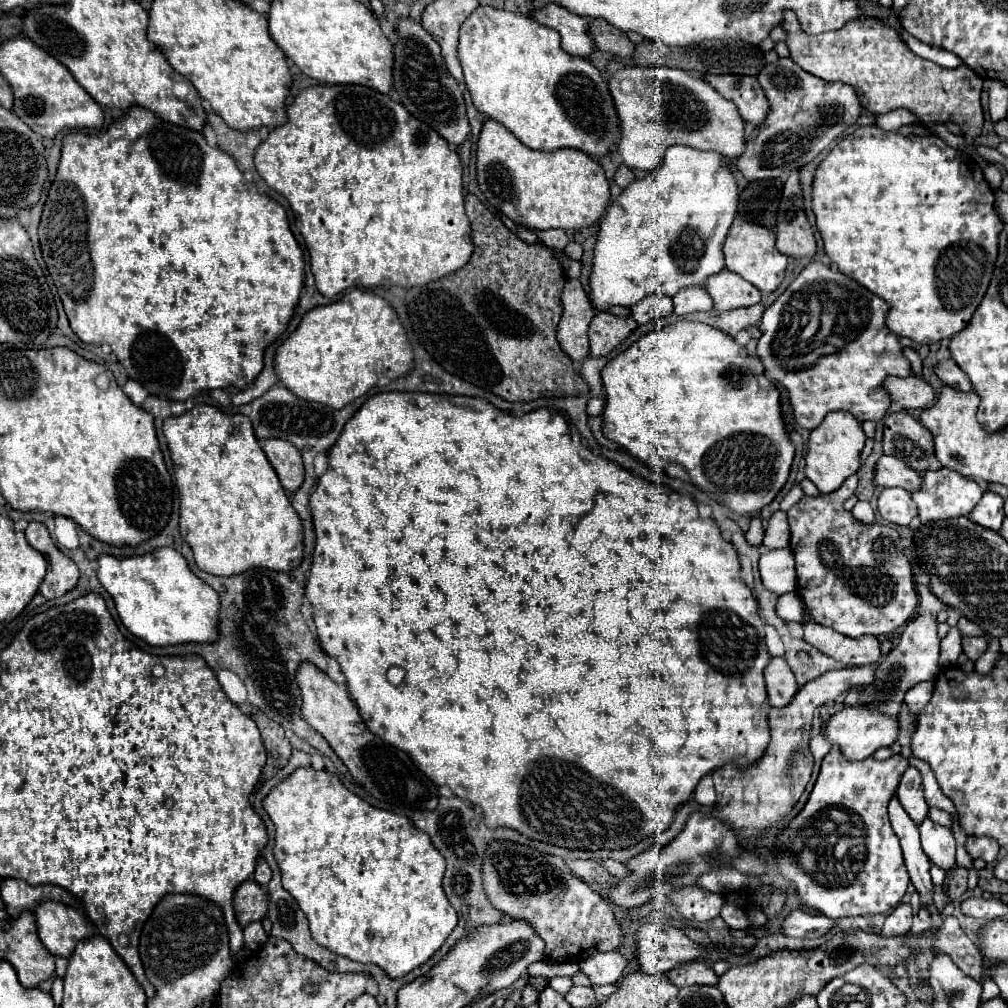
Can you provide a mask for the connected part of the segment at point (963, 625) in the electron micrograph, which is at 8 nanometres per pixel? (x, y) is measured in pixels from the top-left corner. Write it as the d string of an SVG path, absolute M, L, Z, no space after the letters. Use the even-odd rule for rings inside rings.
M961 617L961 619L959 619L959 623L957 623L957 629L959 629L961 637L975 637L975 635L985 635L985 631L981 631L981 629L979 629L975 623L967 621L965 617Z

